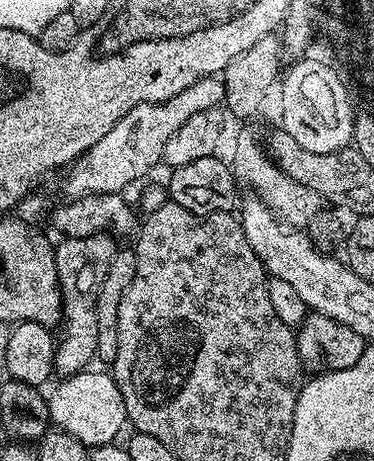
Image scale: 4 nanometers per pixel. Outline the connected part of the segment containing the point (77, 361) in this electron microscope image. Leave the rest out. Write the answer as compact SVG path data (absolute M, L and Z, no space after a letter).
M100 234L89 238L73 238L72 236L60 239L60 244L54 245L55 261L57 262L57 278L63 306L61 320L67 323L67 333L64 334L55 346L55 371L54 375L59 378L77 375L84 371L92 359L96 359L99 347L97 346L97 294L101 290L101 282L105 282L105 274L109 274L109 262L117 251L117 244L110 235Z

